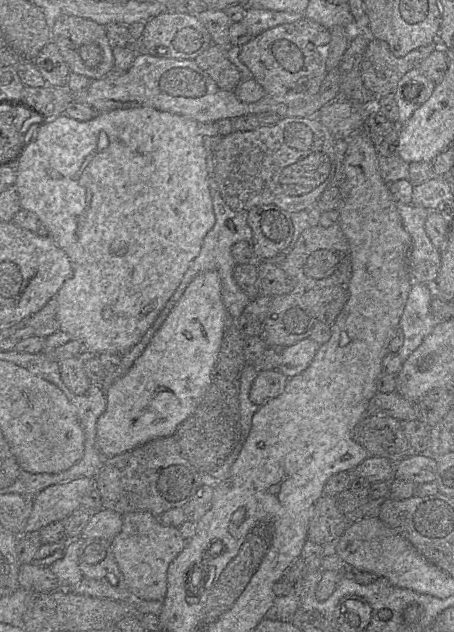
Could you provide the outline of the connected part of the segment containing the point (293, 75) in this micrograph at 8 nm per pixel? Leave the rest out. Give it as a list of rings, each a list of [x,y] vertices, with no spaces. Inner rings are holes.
[[[302,17],[267,29],[240,47],[239,59],[265,91],[265,95],[281,103],[290,100],[309,101],[318,93],[327,75],[326,60],[331,41],[330,30]]]

